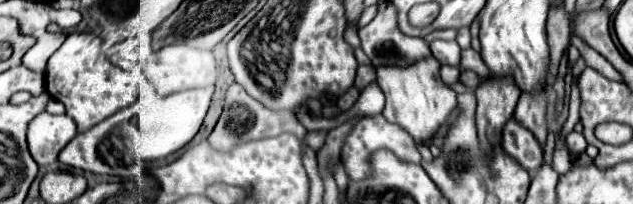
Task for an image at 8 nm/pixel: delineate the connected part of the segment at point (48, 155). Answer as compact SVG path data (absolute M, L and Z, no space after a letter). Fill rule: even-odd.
M41 113L29 123L27 143L31 143L31 155L39 165L51 165L75 135L77 125L69 115Z

